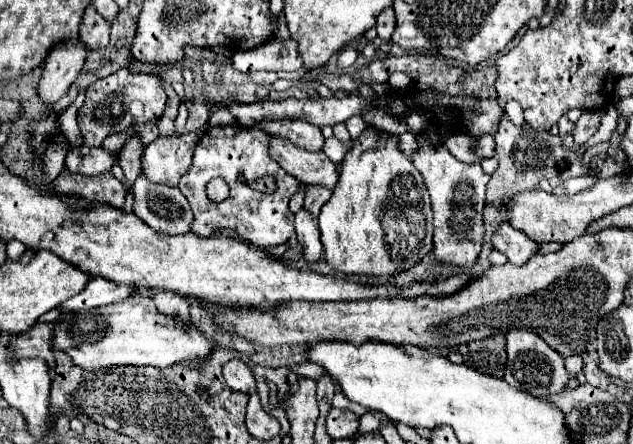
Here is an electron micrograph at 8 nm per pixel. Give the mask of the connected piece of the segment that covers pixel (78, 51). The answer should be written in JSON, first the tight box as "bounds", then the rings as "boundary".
{"bounds":[38,41,86,109],"boundary":[[[68,41],[52,49],[42,67],[42,77],[38,83],[38,97],[44,109],[52,109],[60,101],[70,85],[76,81],[86,59],[86,47],[82,41]]]}

